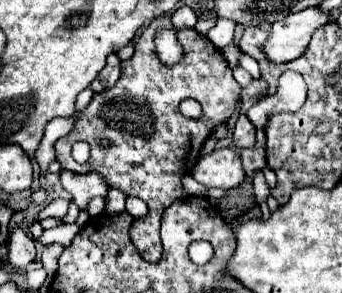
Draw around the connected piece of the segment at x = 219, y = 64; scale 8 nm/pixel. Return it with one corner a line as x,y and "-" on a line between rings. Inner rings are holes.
162,16
162,18
156,18
144,32
142,36
136,40
134,48
134,56
130,60
124,60
122,62
122,74
120,74
120,80
104,90
104,92
98,92
92,96
92,100
88,102
88,106
84,106
84,110
80,114
76,114
76,122
74,122
74,128
56,140
54,148
56,148
56,160
60,162
60,166
64,170
70,170
70,172
76,172
76,174
86,174
88,168
94,168
98,170
104,180
110,184
110,188
118,188
122,190
124,194
130,194
130,196
138,196
142,198
146,204
148,204
148,216
146,218
138,218
134,220
132,228
130,228
130,240
132,244
136,246
136,250
142,254
144,260
148,262
158,262
160,256
162,256
162,242
160,242
160,218
162,218
162,210
166,206
170,206
172,202
176,200
182,200
186,196
182,184
180,184
180,178
184,174
188,174
194,166
194,162
198,160
200,156
200,146
206,142
206,138
210,136
210,132
214,130
216,124
222,124
226,120
230,120
230,116
234,114
234,108
236,104
240,102
240,84
234,80
232,76
232,70
228,68
220,48
216,48
206,36
198,34
196,30
182,30
178,32
178,42
182,44
182,50
184,50
184,56
178,64
174,66
164,66
156,54
156,46
154,46
154,36
156,36
156,30
162,30
162,28
170,28
172,22
168,16
-
184,98
194,98
202,104
202,118
200,120
190,120
190,118
184,118
178,110
178,104
184,100
-
100,138
106,138
112,142
112,146
100,146
98,140
-
78,140
84,140
90,144
90,160
86,164
78,164
74,162
70,150
72,150
72,144
78,142

